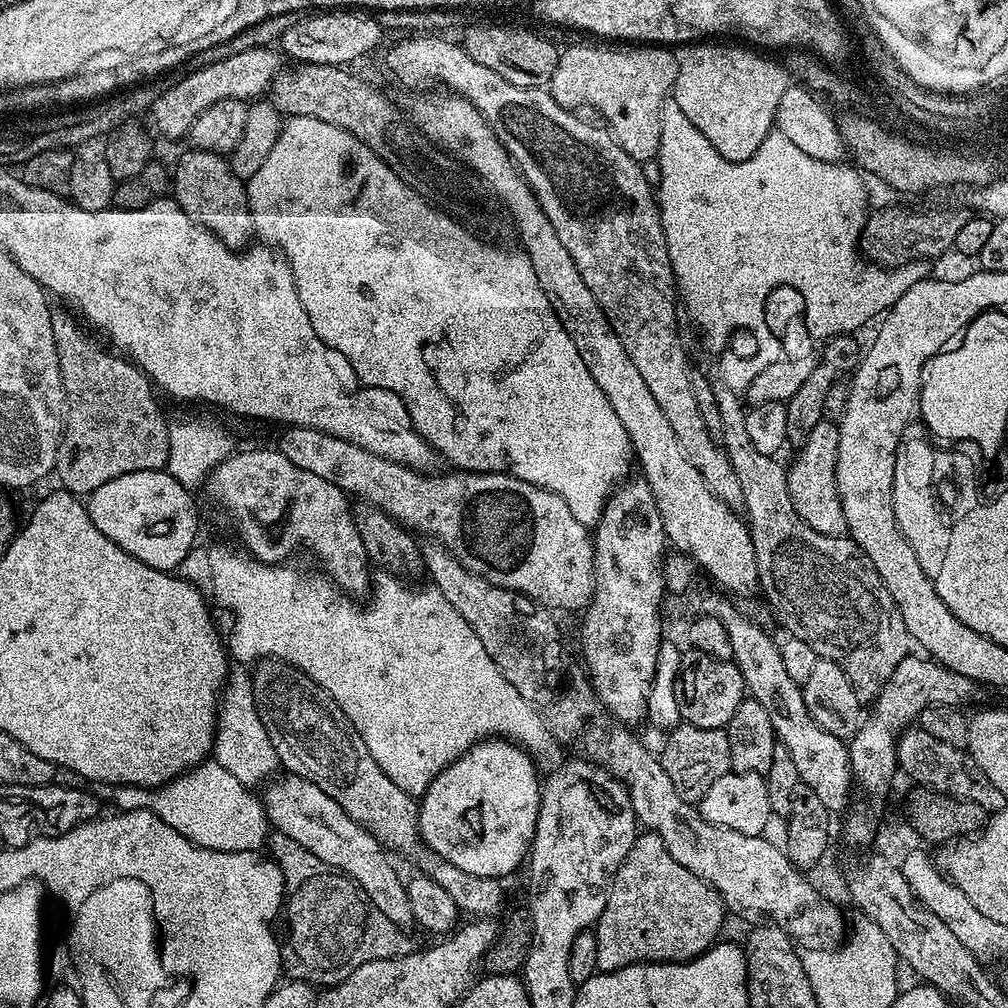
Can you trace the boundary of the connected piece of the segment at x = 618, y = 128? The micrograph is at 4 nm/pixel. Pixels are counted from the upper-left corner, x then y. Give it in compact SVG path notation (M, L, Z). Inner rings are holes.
M590 43L594 44L572 44L560 52L550 85L552 97L569 110L580 110L583 104L597 108L626 154L638 162L653 159L660 150L662 106L676 83L677 53L664 46Z

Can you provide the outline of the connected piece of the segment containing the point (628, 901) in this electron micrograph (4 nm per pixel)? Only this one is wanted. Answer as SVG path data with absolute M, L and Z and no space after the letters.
M647 830L637 835L630 854L618 866L612 883L608 885L606 906L594 925L598 942L598 969L613 972L631 964L673 964L679 960L692 960L707 952L721 939L726 909L724 899L698 874L686 870L682 862L674 862L674 854L666 850L662 838Z

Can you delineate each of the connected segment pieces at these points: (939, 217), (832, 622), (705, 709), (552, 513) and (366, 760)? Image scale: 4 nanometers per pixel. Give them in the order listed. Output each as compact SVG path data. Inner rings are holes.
M888 206L869 215L861 232L861 253L883 267L896 267L914 260L935 261L955 247L958 231L971 220L971 211L964 208L944 210L910 210Z
M724 385L715 387L715 400L720 410L722 418L723 436L721 445L728 455L728 461L732 463L732 469L738 474L738 482L742 486L742 505L743 511L748 511L746 514L746 523L752 534L754 542L754 558L758 566L758 588L759 591L764 591L766 599L772 603L776 610L777 616L780 618L781 624L784 626L787 635L794 639L801 639L806 642L822 660L833 660L838 666L842 666L842 670L846 674L846 678L850 678L850 682L854 686L854 694L858 694L861 705L871 705L872 701L882 690L882 686L890 678L890 674L894 674L894 666L898 666L898 662L902 662L902 658L910 655L910 637L906 630L906 622L902 622L902 614L898 610L898 606L894 602L894 598L890 598L890 590L886 590L886 586L882 582L882 578L878 574L878 570L874 570L874 566L870 562L870 558L866 558L866 554L856 545L851 536L845 534L842 536L831 536L830 534L818 534L818 530L814 530L810 526L806 526L806 522L802 522L802 518L798 518L798 514L794 510L794 502L790 502L790 490L788 489L788 470L782 463L779 464L779 459L776 456L767 456L762 454L762 450L757 450L754 444L750 442L750 436L746 432L745 426L745 407L739 393L731 391Z
M688 650L680 657L680 672L676 675L676 701L680 707L680 720L699 728L727 729L730 718L734 718L734 710L746 698L744 679L740 667L732 660L719 660L705 652Z
M288 426L281 432L284 433L280 436L278 451L290 458L294 466L302 466L302 470L310 470L310 474L326 478L326 482L334 482L334 486L348 493L349 497L378 506L405 528L417 533L425 532L425 537L443 544L466 570L480 575L490 583L528 596L547 610L583 610L592 600L594 540L586 525L578 522L574 514L570 514L570 506L566 506L566 502L562 502L558 494L511 476L509 472L448 470L452 472L445 476L416 472L404 464L390 462L378 454L370 454L370 450L354 446L354 442L334 438L313 428Z
M265 659L263 662L257 663L255 668L251 673L254 698L262 722L274 742L274 750L278 754L281 765L285 769L289 768L287 771L291 775L300 776L302 779L316 783L322 791L325 791L330 798L334 798L334 801L346 810L346 814L354 822L360 823L370 834L376 836L386 849L405 856L416 867L417 873L429 876L431 880L438 882L438 886L442 886L442 890L446 890L446 894L450 894L450 898L454 898L461 913L468 915L469 912L469 917L472 918L495 917L497 915L495 912L504 904L504 888L500 885L503 883L494 876L466 874L466 870L458 870L458 866L446 862L446 858L442 858L436 852L428 849L420 836L420 810L417 801L413 797L407 796L398 786L394 786L394 782L390 782L390 778L386 778L386 774L378 766L378 762L374 762L370 750L366 750L366 742L360 740L358 730L346 718L346 714L340 709L332 695L322 686L315 684L299 668L277 659Z

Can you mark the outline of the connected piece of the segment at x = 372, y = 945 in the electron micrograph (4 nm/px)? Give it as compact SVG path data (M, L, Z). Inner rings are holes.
M273 831L269 835L266 848L267 851L272 851L269 852L271 859L275 860L284 875L286 903L282 912L283 915L288 915L288 937L285 940L283 937L280 959L287 979L302 980L313 986L331 986L354 974L354 970L358 970L358 966L366 962L382 958L398 958L414 951L411 938L404 936L405 929L386 918L381 910L374 906L366 890L347 874L327 865L322 858L318 858L301 843L280 831Z

